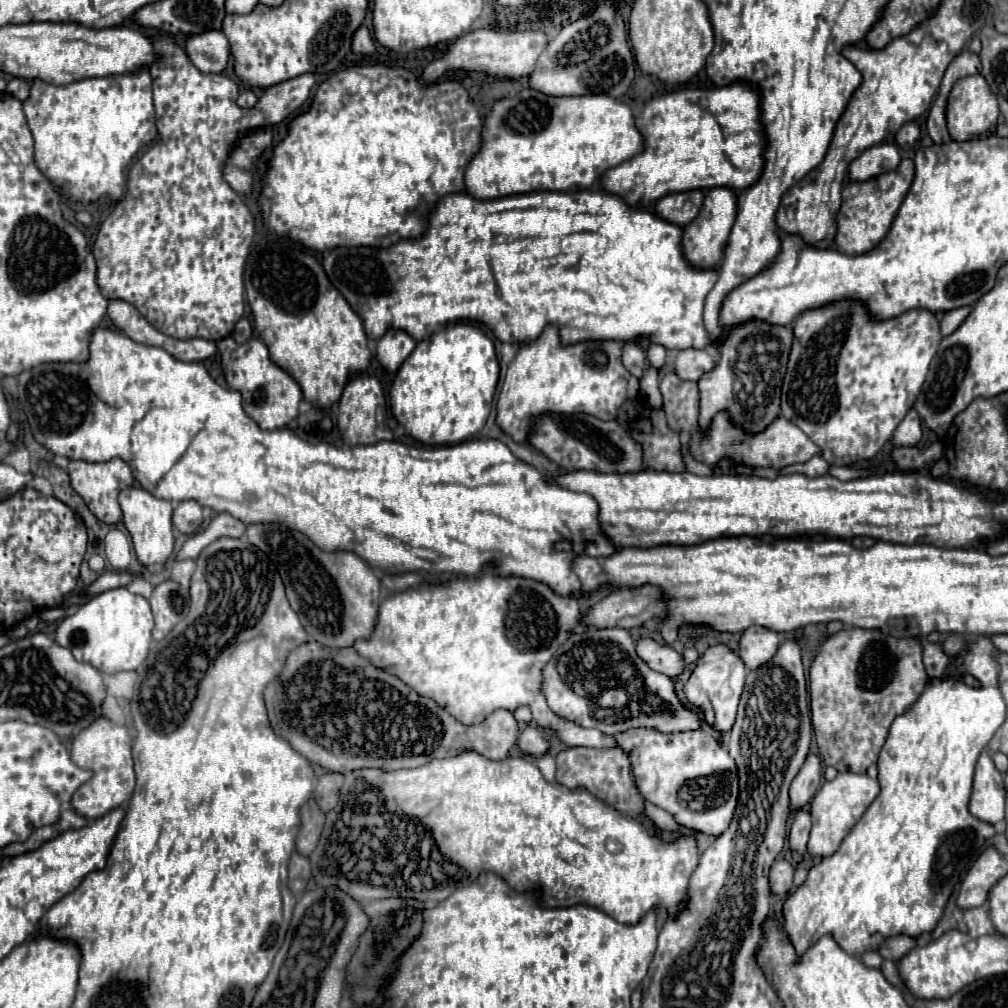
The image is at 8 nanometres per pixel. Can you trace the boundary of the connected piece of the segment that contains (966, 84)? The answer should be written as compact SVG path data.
M972 75L966 79L960 79L950 97L948 97L948 111L946 111L946 121L948 121L948 133L954 141L968 141L986 133L992 133L996 129L998 121L998 99L994 97L992 89L986 85L986 79L982 75Z

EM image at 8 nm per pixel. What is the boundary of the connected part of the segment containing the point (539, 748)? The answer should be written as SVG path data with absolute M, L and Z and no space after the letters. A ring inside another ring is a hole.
M526 725L526 729L518 737L518 747L534 759L540 759L550 751L550 739L538 725Z

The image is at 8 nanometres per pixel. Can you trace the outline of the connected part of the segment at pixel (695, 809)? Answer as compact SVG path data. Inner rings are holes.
M712 727L686 733L658 733L654 729L632 729L616 735L618 747L630 757L636 787L652 805L666 809L676 823L706 835L722 835L734 815L738 801L738 775L734 759L718 745Z

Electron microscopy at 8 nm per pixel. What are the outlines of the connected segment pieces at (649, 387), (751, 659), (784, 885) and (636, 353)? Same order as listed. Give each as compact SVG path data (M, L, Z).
M648 367L640 377L640 393L646 397L650 407L660 409L662 407L662 395L658 391L658 371L654 367Z
M748 627L740 637L740 657L748 669L758 669L778 651L778 633L764 627Z
M786 859L774 861L774 865L770 867L770 887L772 887L772 893L780 895L780 897L788 895L790 889L794 887L792 877L794 877L794 865L792 863L788 863Z
M624 343L624 347L622 347L622 361L624 361L624 367L636 377L640 377L642 369L648 365L646 353L636 343Z

